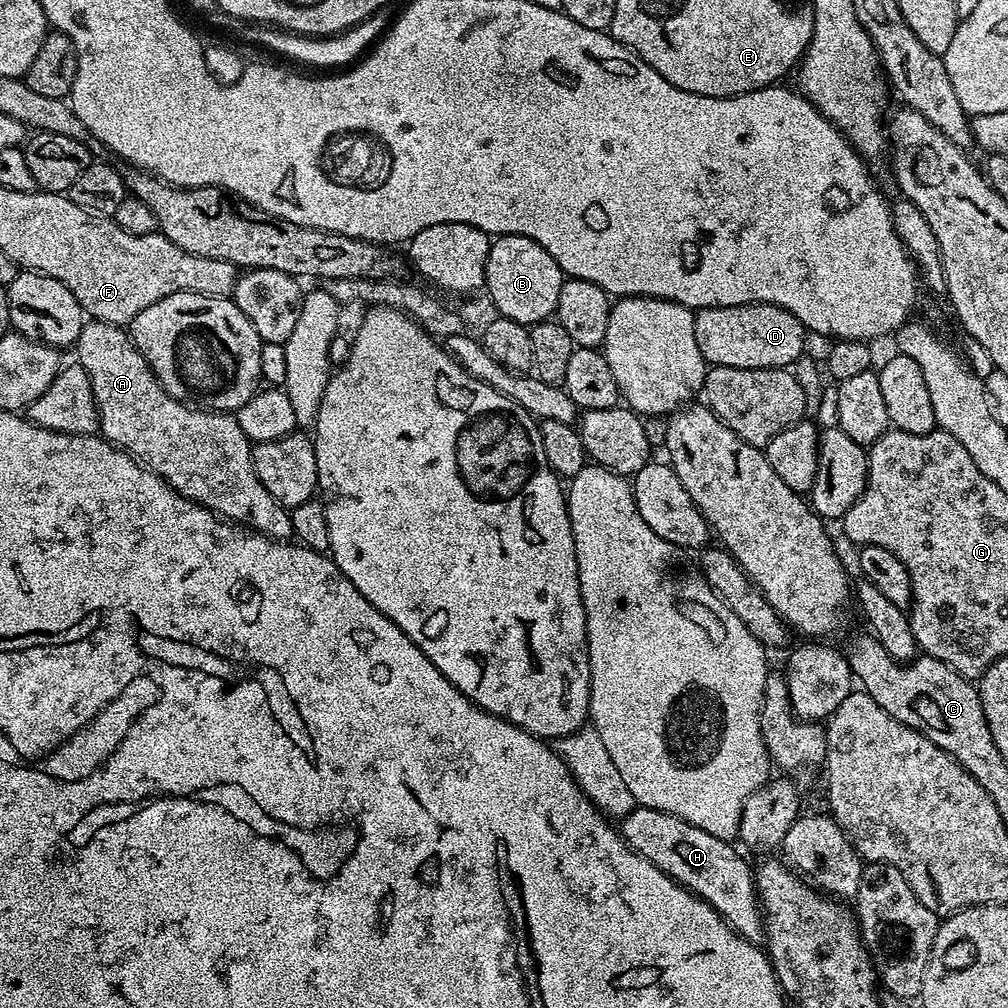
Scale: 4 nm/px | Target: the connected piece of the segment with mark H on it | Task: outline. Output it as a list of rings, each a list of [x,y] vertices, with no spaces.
[[[639,806],[621,819],[620,833],[636,852],[654,863],[667,876],[674,878],[684,888],[691,890],[696,896],[702,897],[737,933],[751,940],[761,937],[762,914],[755,891],[755,875],[751,865],[748,866],[747,862],[738,854],[734,848],[735,845],[708,834],[700,827],[691,826],[676,815]]]

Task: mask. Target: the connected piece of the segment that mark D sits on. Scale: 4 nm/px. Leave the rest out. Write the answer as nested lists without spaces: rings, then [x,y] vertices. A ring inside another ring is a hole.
[[[743,304],[742,306],[714,306],[701,308],[694,315],[694,338],[698,338],[698,350],[709,366],[738,366],[739,368],[787,368],[791,369],[805,355],[806,329],[794,314],[773,304]]]

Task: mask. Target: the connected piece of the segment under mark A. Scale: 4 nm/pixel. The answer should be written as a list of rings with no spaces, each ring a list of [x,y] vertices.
[[[89,319],[84,325],[82,334],[78,334],[74,345],[74,353],[75,352],[75,359],[86,370],[86,374],[90,378],[90,386],[94,390],[94,402],[100,415],[99,435],[103,436],[105,440],[110,441],[111,444],[116,445],[117,448],[127,452],[129,456],[133,456],[135,460],[139,460],[141,465],[147,468],[149,472],[153,472],[156,476],[162,477],[179,496],[184,496],[187,500],[193,500],[195,504],[201,504],[202,507],[210,509],[214,515],[231,522],[233,525],[250,528],[253,532],[260,532],[263,536],[267,536],[269,540],[287,541],[289,537],[292,536],[292,517],[289,509],[282,507],[270,494],[270,490],[266,490],[266,486],[262,486],[262,482],[254,470],[254,462],[252,461],[254,444],[248,439],[248,436],[242,432],[242,428],[239,422],[236,421],[235,415],[226,412],[205,410],[183,400],[175,400],[173,396],[166,394],[166,390],[160,385],[158,378],[152,372],[152,367],[144,361],[142,354],[134,346],[131,335],[129,335],[121,325],[107,324],[101,320]]]

